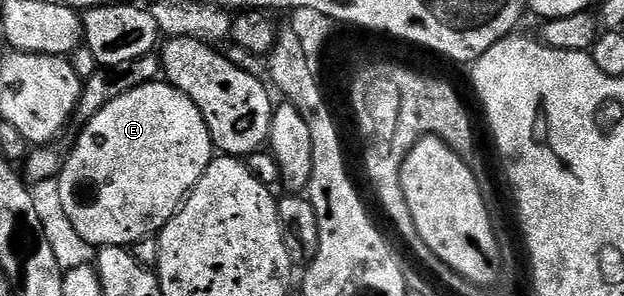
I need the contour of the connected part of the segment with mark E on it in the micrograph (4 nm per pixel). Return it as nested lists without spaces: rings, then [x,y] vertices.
[[[156,82],[137,86],[137,90],[129,90],[129,94],[121,94],[121,98],[113,98],[103,107],[100,112],[93,114],[93,118],[82,125],[79,137],[75,140],[75,145],[71,148],[71,153],[66,153],[63,168],[59,171],[57,185],[59,184],[59,204],[63,207],[63,212],[67,215],[67,220],[71,223],[71,228],[87,244],[95,244],[99,248],[121,248],[124,246],[134,246],[137,241],[143,240],[146,236],[155,236],[163,231],[163,228],[175,213],[187,195],[197,186],[201,174],[210,166],[213,159],[213,145],[209,126],[205,126],[205,118],[201,118],[201,110],[193,106],[193,102],[181,90],[177,90],[173,85],[166,82]]]

